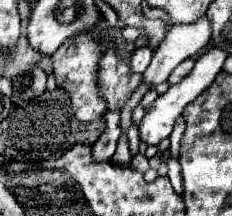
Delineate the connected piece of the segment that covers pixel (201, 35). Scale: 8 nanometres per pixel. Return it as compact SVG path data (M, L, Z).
M208 18L196 24L178 24L168 30L164 44L154 52L150 66L142 74L142 84L154 88L168 80L170 72L186 58L196 56L210 42Z

